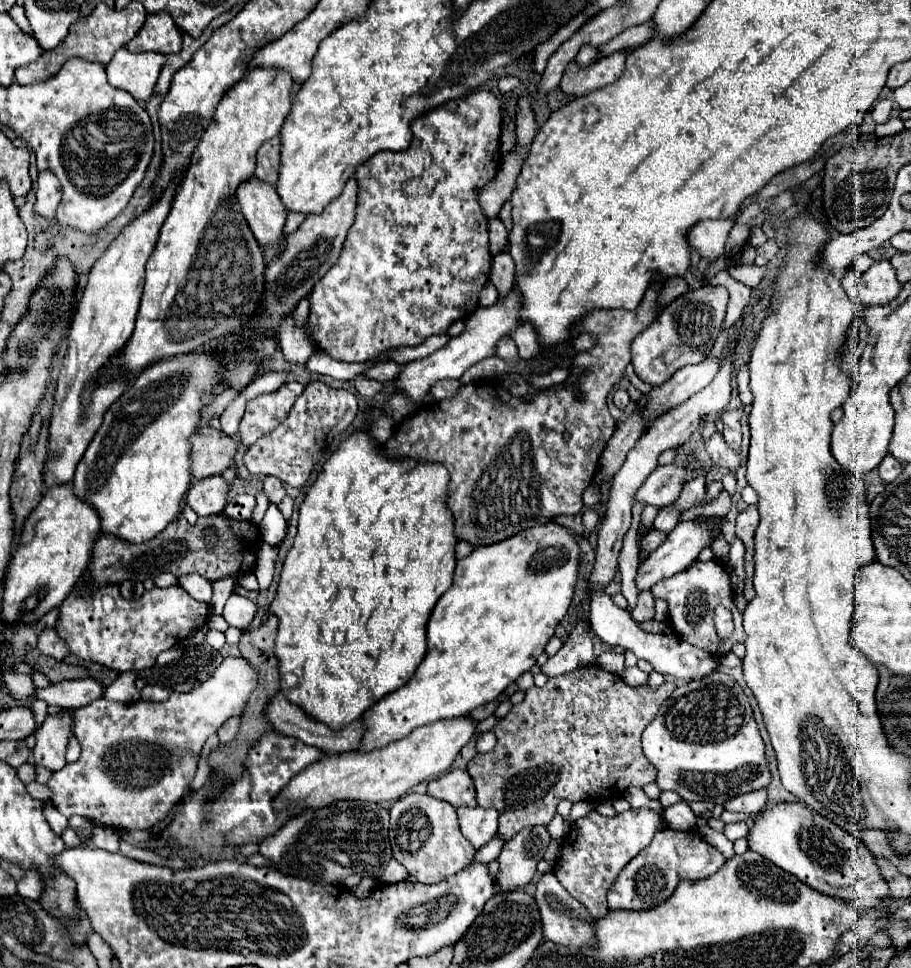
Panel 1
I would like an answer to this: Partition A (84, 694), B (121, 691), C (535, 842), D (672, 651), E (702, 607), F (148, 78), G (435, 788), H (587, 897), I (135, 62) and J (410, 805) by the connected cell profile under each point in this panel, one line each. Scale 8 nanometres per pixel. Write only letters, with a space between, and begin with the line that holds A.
A
B
C
D
E
F I
G
H
J

